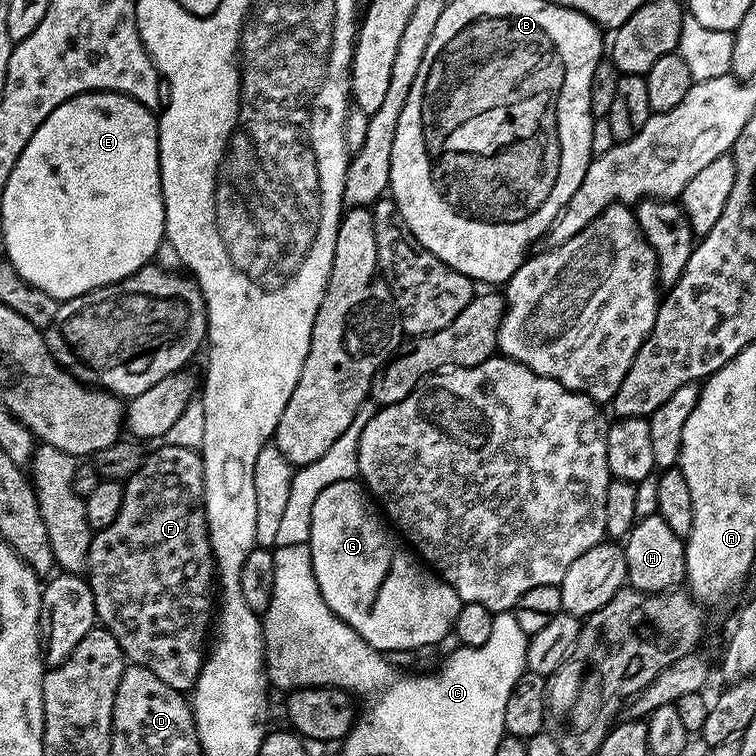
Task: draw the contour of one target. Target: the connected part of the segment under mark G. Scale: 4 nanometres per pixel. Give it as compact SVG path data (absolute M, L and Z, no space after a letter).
M359 479L339 480L318 494L310 518L307 546L312 555L314 578L326 606L377 652L410 650L428 644L436 646L447 632L449 635L455 629L462 603L460 596L431 568L410 554Z

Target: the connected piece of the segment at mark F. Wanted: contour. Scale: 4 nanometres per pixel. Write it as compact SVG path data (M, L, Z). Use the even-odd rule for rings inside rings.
M167 442L156 447L160 446L161 448L156 448L153 452L151 449L145 455L139 470L131 478L123 481L124 497L122 498L122 510L118 510L118 518L114 518L114 522L110 522L110 526L99 529L90 542L86 579L94 594L97 621L107 628L110 634L114 634L114 638L118 638L118 646L122 646L125 661L158 674L158 678L162 678L162 682L166 682L166 686L188 694L195 689L196 680L200 677L200 671L206 659L206 641L209 639L210 625L214 620L214 585L217 583L216 559L212 556L206 510L204 509L204 460L195 448L183 448Z

